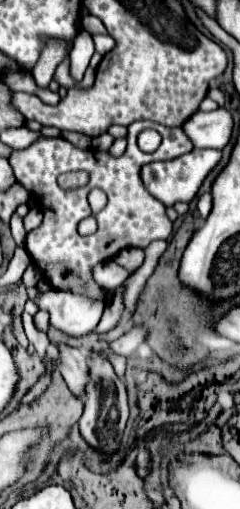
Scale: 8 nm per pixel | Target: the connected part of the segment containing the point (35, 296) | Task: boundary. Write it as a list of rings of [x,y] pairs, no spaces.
[[[30,287],[28,297],[40,311],[48,311],[50,325],[68,337],[84,337],[94,331],[104,313],[102,303],[94,303],[88,297],[66,291],[50,289],[42,293],[38,287]]]

